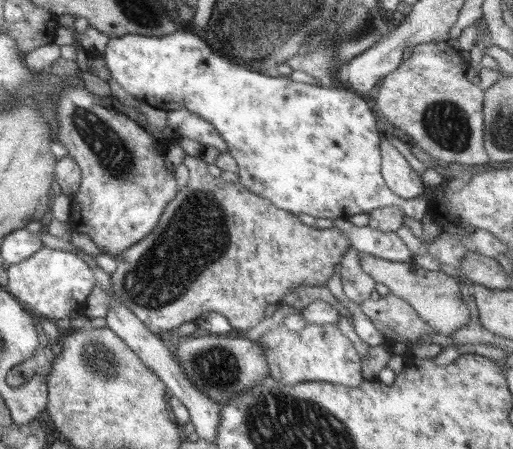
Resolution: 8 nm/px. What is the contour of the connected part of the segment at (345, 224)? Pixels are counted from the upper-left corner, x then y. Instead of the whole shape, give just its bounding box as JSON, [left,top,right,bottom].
[331,218,413,261]

